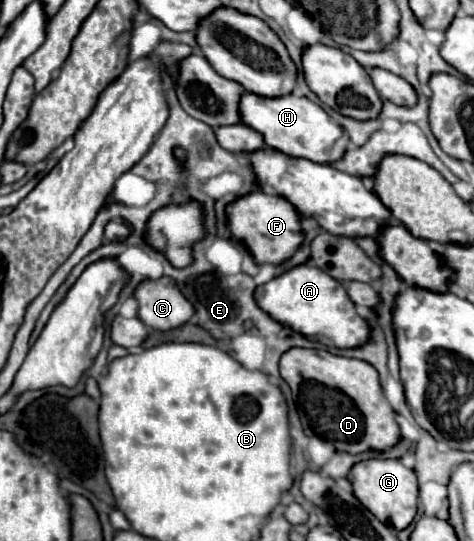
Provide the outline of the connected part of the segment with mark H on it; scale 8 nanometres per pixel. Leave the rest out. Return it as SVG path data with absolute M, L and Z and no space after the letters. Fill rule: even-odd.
M244 93L240 99L240 115L244 125L260 131L268 147L278 149L290 157L310 159L314 163L334 163L346 153L346 135L344 129L316 103L308 97L284 95L284 97L260 97L254 93Z

